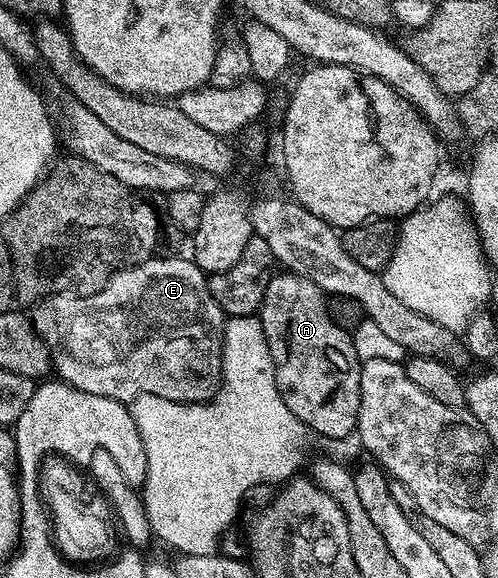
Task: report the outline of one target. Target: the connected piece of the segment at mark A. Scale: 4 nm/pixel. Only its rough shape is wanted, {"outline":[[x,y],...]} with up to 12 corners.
{"outline":[[274,273],[259,317],[277,387],[312,433],[350,437],[362,360],[327,294]]}

